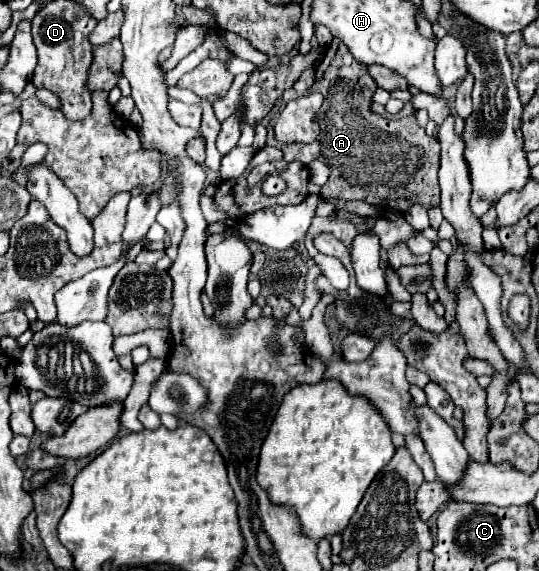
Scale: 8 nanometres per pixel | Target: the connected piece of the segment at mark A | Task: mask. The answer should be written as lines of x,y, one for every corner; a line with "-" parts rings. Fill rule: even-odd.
333,38
323,58
315,66
313,92
325,96
319,112
321,134
311,144
279,144
275,138
267,138
269,146
279,146
285,154
281,166
291,160
309,164
319,160
331,168
331,176
323,186
325,198
339,200
365,200
377,206
381,212
397,210
405,212
413,204
421,204
427,210
439,206
439,154
441,144
437,138
429,138
417,124
415,114
409,118
381,118
369,110
371,96
375,94
375,82
357,82
355,76
371,76
365,64
359,64
343,40

